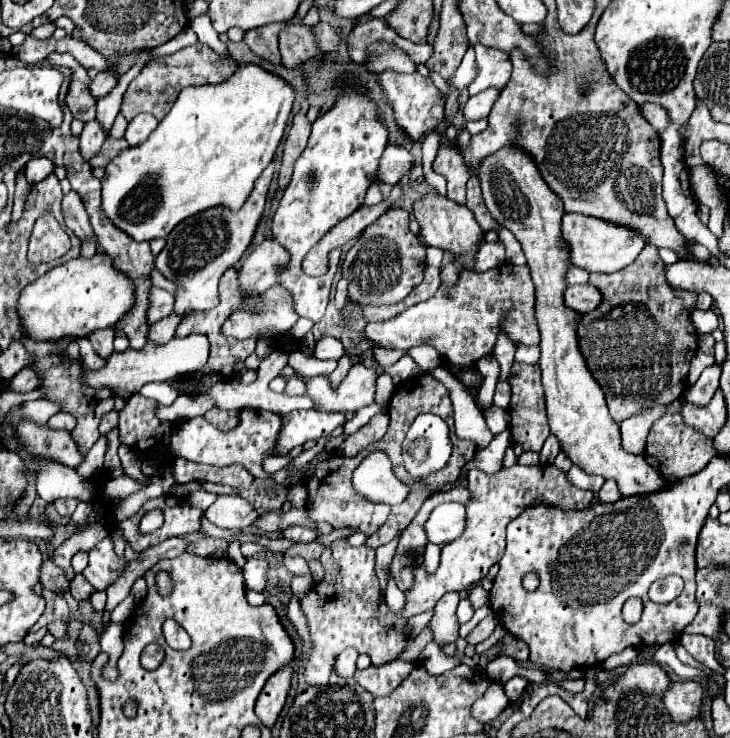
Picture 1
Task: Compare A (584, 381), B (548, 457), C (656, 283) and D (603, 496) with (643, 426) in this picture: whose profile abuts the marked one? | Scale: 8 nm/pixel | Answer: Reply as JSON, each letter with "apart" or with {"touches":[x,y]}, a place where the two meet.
{"A":{"touches":[623,447]},"B":"apart","C":{"touches":[629,417]},"D":"apart"}

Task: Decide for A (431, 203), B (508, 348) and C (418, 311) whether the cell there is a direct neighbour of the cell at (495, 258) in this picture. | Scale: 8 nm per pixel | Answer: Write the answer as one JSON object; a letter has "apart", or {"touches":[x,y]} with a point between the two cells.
{"A":{"touches":[475,253]},"B":"apart","C":{"touches":[489,269]}}

